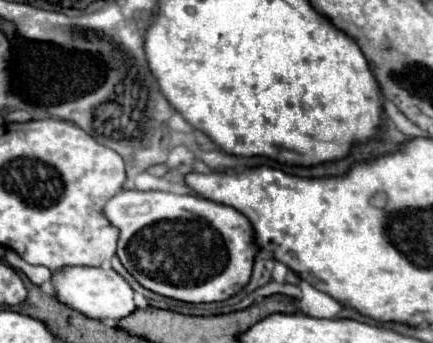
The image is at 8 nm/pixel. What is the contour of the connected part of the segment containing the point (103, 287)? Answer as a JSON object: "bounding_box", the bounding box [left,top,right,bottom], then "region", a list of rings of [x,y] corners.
{"bounding_box":[52,266,136,320],"region":[[[88,266],[64,268],[54,272],[52,284],[56,290],[56,298],[60,302],[96,320],[106,320],[106,318],[120,320],[136,310],[132,286],[112,268],[88,268]]]}

